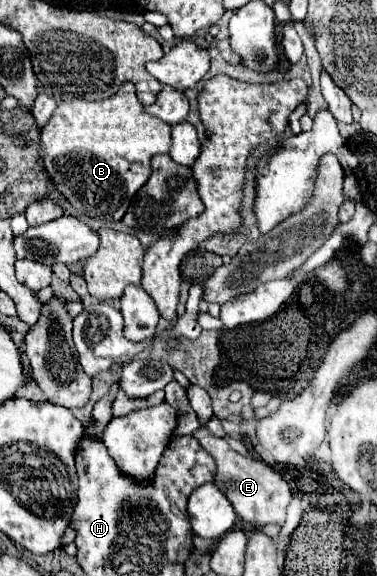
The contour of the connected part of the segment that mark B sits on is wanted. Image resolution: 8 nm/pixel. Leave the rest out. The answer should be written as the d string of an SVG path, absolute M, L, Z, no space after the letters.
M126 82L112 98L100 102L58 102L50 122L40 128L40 142L44 152L44 168L52 178L58 192L80 212L90 218L100 218L106 222L120 222L128 210L128 204L136 190L150 176L150 158L154 154L164 154L170 148L170 126L144 112L144 106L136 98L134 84Z

